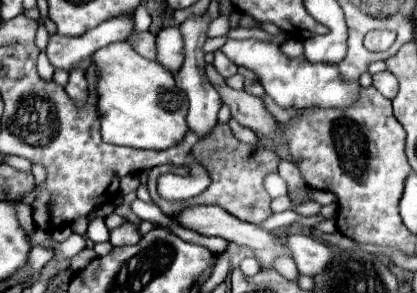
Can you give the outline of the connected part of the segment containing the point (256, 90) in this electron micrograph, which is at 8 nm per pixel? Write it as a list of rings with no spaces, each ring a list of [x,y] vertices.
[[[238,68],[238,74],[244,76],[244,92],[252,94],[252,96],[262,96],[264,88],[260,86],[260,82],[256,80],[256,76],[252,72],[248,72],[246,68]]]

